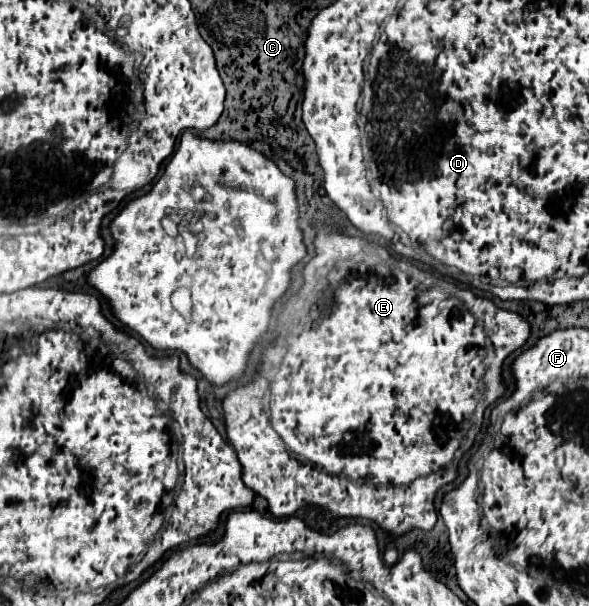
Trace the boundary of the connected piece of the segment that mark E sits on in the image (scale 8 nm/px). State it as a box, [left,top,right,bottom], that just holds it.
[224,224,530,534]

